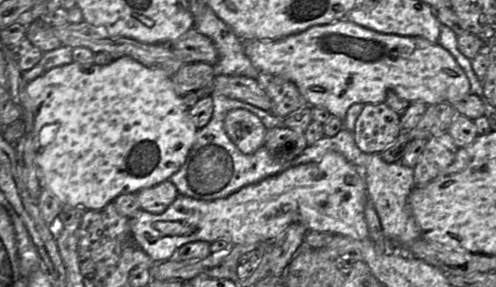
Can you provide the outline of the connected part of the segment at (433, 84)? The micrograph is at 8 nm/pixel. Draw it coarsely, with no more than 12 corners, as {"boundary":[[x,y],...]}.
{"boundary":[[341,19],[242,41],[257,70],[341,121],[351,105],[454,105],[439,42]]}

